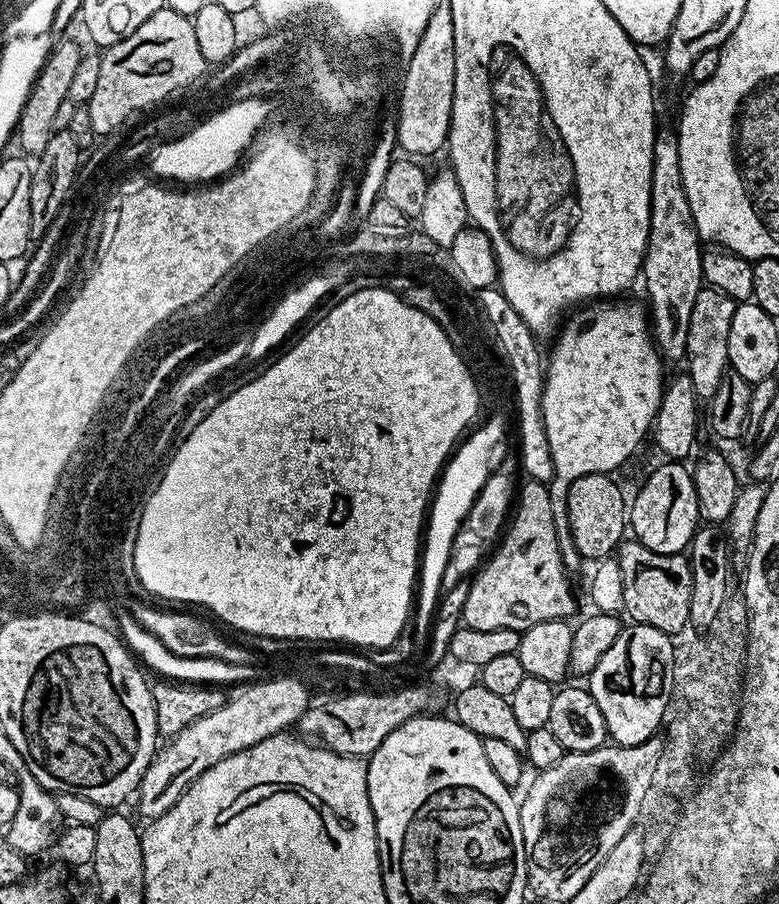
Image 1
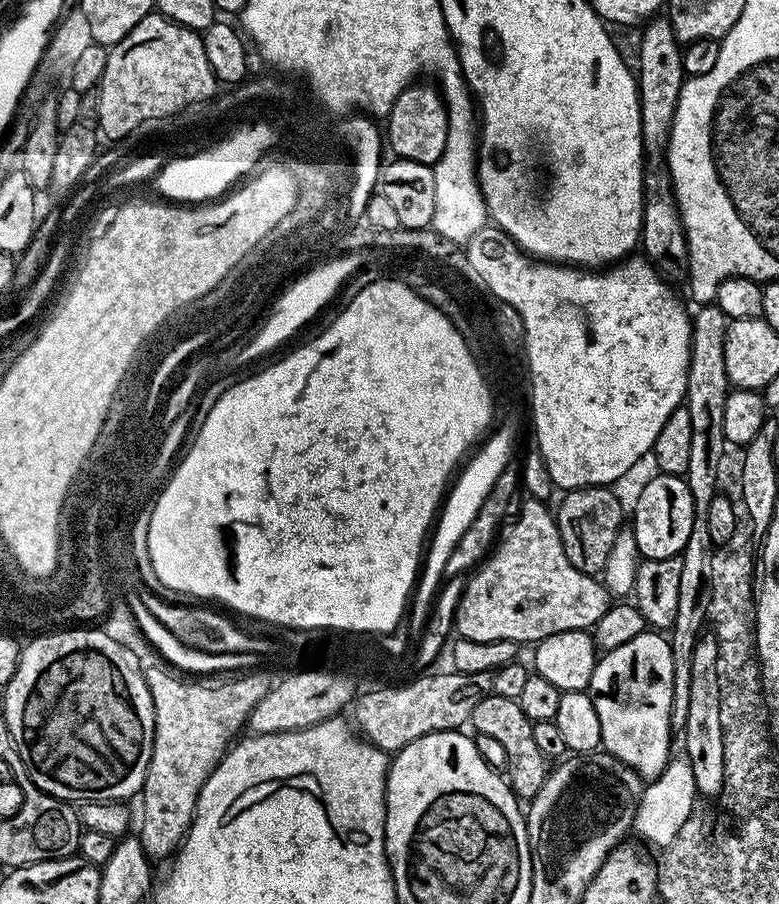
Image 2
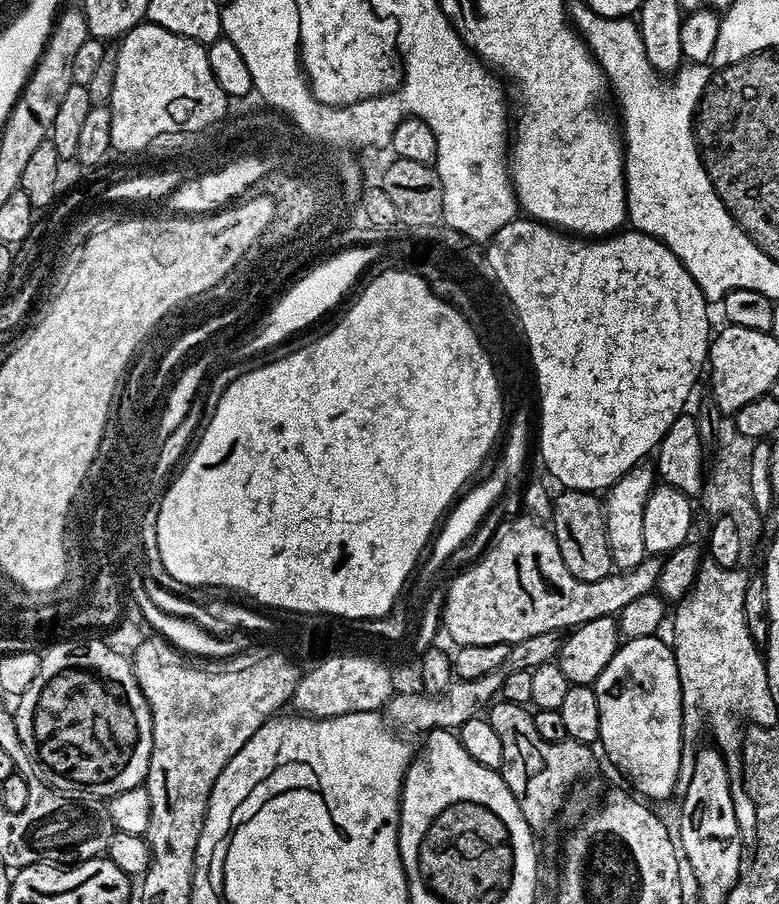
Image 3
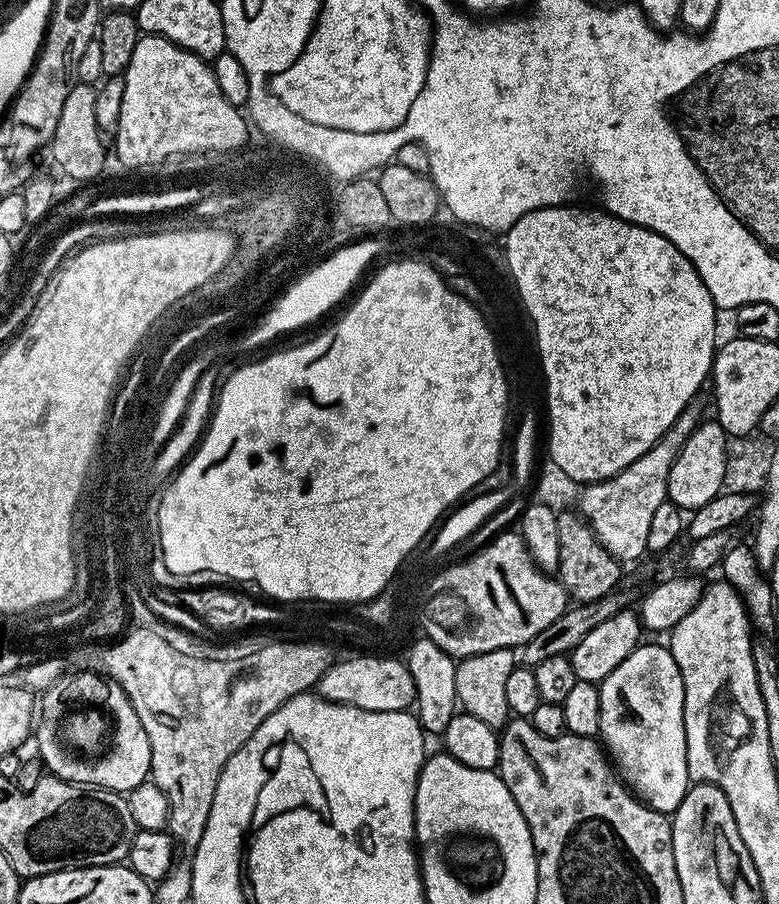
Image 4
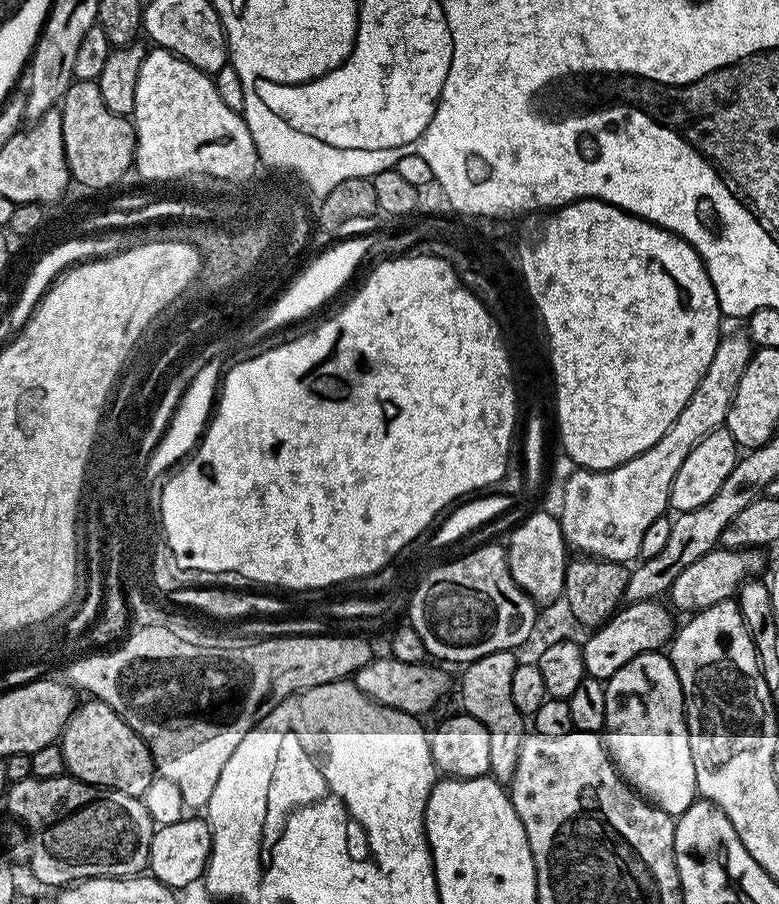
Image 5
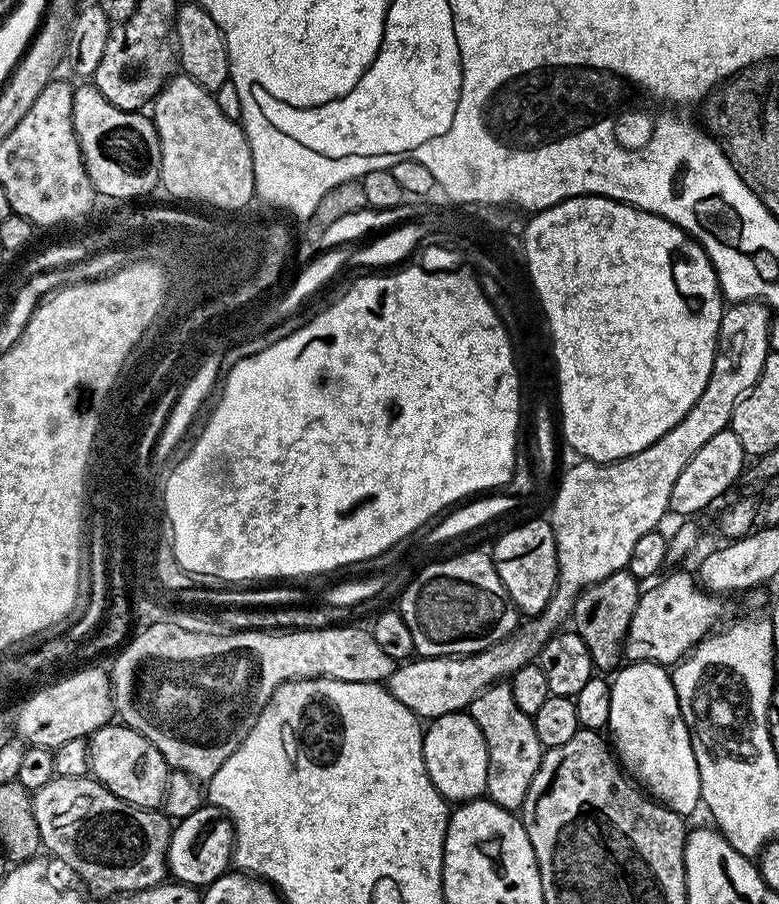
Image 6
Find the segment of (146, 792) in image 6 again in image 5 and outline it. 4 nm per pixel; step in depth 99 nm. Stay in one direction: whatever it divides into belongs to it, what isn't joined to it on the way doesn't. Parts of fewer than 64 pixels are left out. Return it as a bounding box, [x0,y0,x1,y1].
[59,698,154,797]

